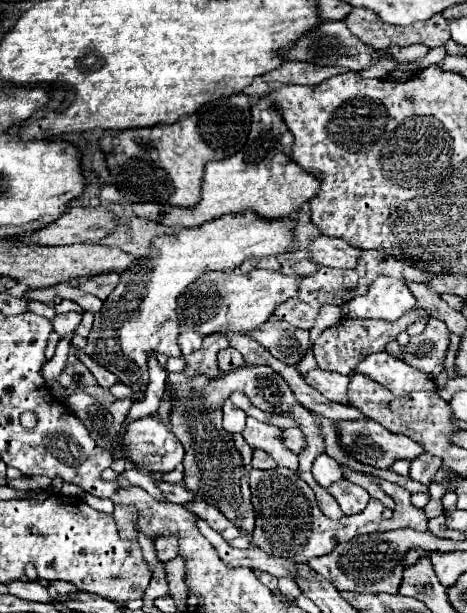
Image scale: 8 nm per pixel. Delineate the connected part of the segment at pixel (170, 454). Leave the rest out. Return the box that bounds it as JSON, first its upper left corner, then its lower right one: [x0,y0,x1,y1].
[114,417,184,471]

